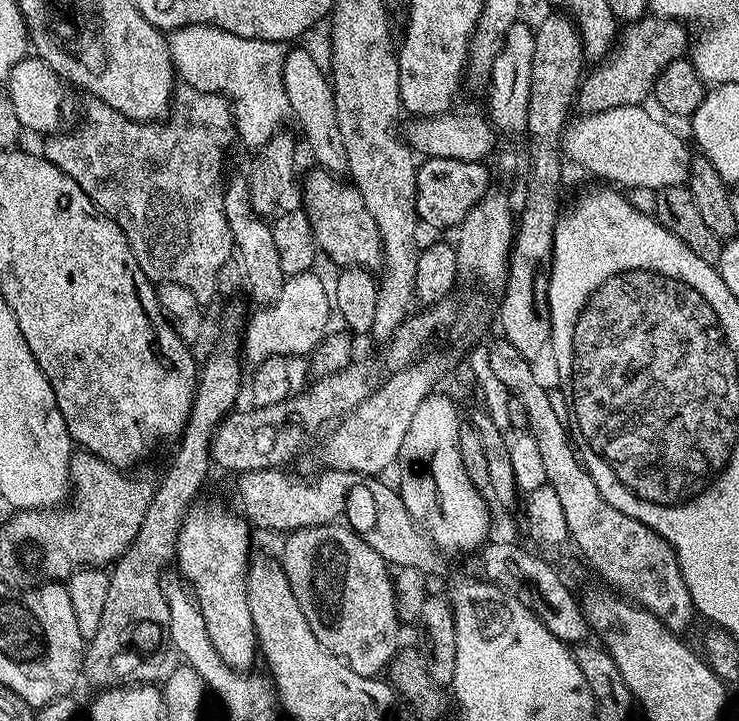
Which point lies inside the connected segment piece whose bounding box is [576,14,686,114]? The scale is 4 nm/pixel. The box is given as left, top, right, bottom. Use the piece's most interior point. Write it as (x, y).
(627, 76)

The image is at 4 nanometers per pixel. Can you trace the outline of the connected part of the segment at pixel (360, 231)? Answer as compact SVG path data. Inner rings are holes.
M314 168L304 180L303 209L309 217L317 249L340 268L364 267L377 269L383 263L381 235L377 223L371 217L361 192L355 185L340 181L333 173Z

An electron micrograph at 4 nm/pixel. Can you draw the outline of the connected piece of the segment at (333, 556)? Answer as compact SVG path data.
M343 522L299 528L296 532L287 533L283 540L284 549L278 552L278 559L286 570L286 578L290 578L290 590L294 590L294 598L298 598L302 614L306 614L306 622L310 622L310 630L314 630L314 638L318 638L330 654L346 662L354 674L379 677L398 651L396 639L402 628L402 621L397 615L394 576L388 563Z

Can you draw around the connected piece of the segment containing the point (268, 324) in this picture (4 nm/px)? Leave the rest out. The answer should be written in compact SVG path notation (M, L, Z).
M310 271L287 277L276 301L257 307L256 313L247 317L242 332L242 352L246 360L248 355L249 365L261 364L271 356L307 357L319 346L328 324L330 292L324 289L323 282L316 275L315 271Z

